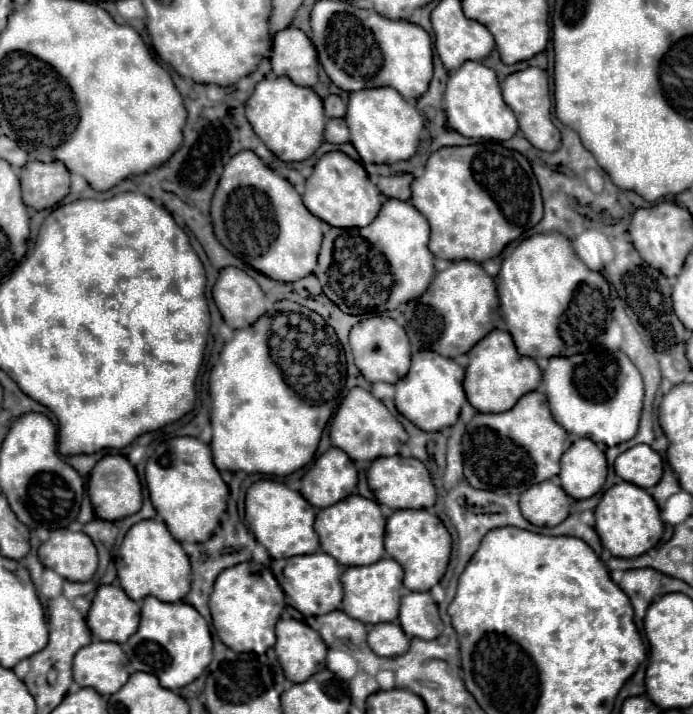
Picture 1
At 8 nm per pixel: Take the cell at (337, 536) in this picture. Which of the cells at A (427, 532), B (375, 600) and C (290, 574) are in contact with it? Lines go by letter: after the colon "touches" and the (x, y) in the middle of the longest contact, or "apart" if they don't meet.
A: touches (382, 539)
B: touches (371, 564)
C: touches (330, 555)

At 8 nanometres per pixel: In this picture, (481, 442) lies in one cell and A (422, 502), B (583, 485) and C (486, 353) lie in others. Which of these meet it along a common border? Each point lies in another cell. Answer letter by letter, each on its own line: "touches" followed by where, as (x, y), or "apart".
A: apart
B: touches (560, 467)
C: touches (511, 407)

